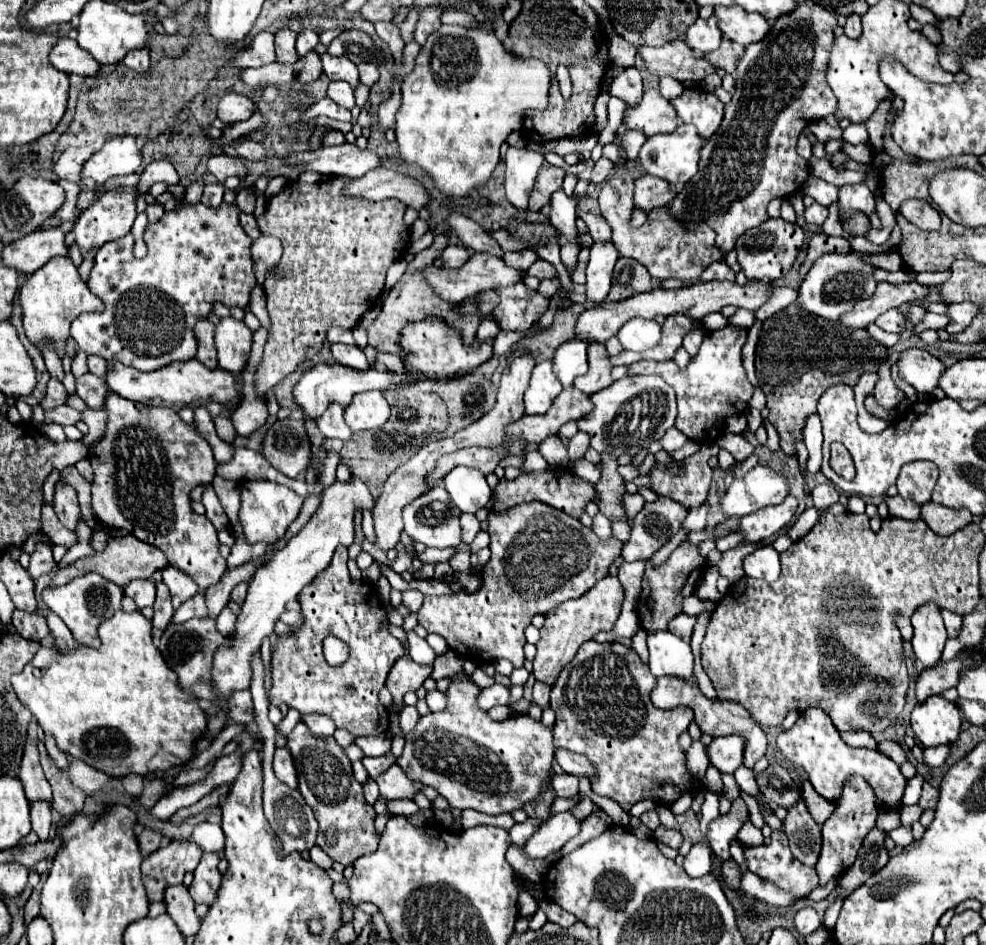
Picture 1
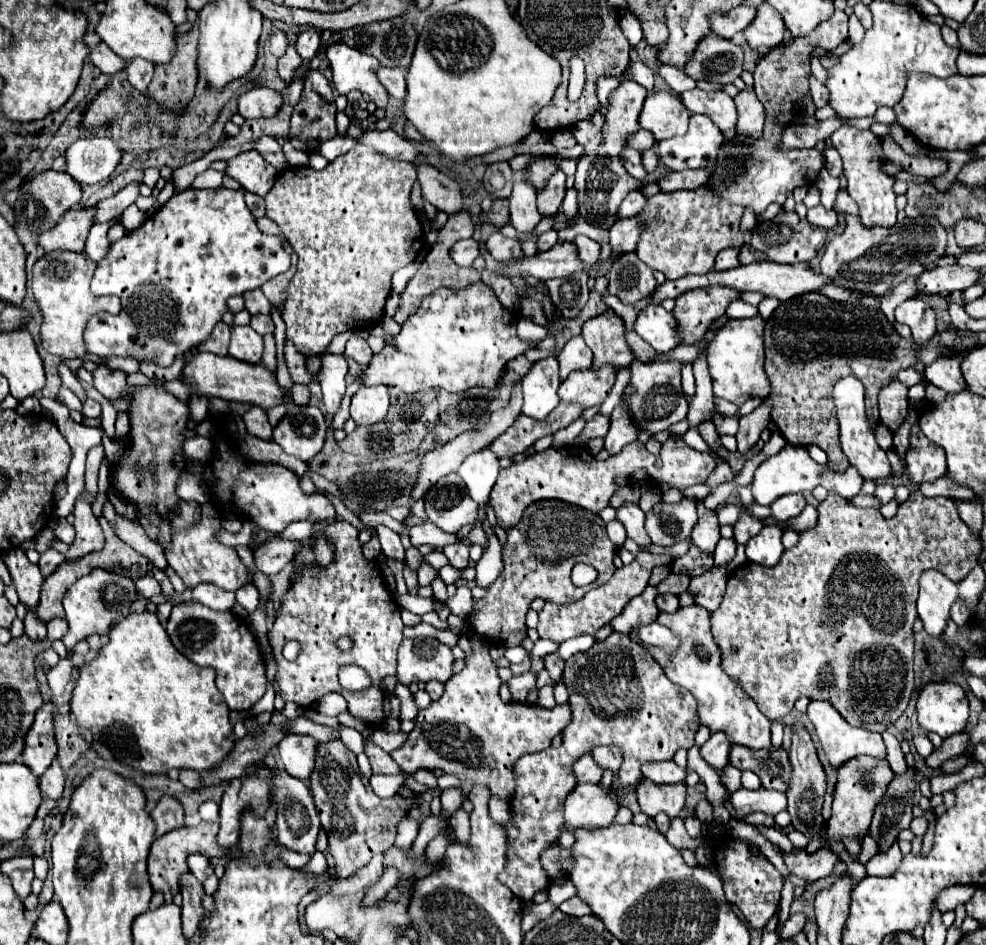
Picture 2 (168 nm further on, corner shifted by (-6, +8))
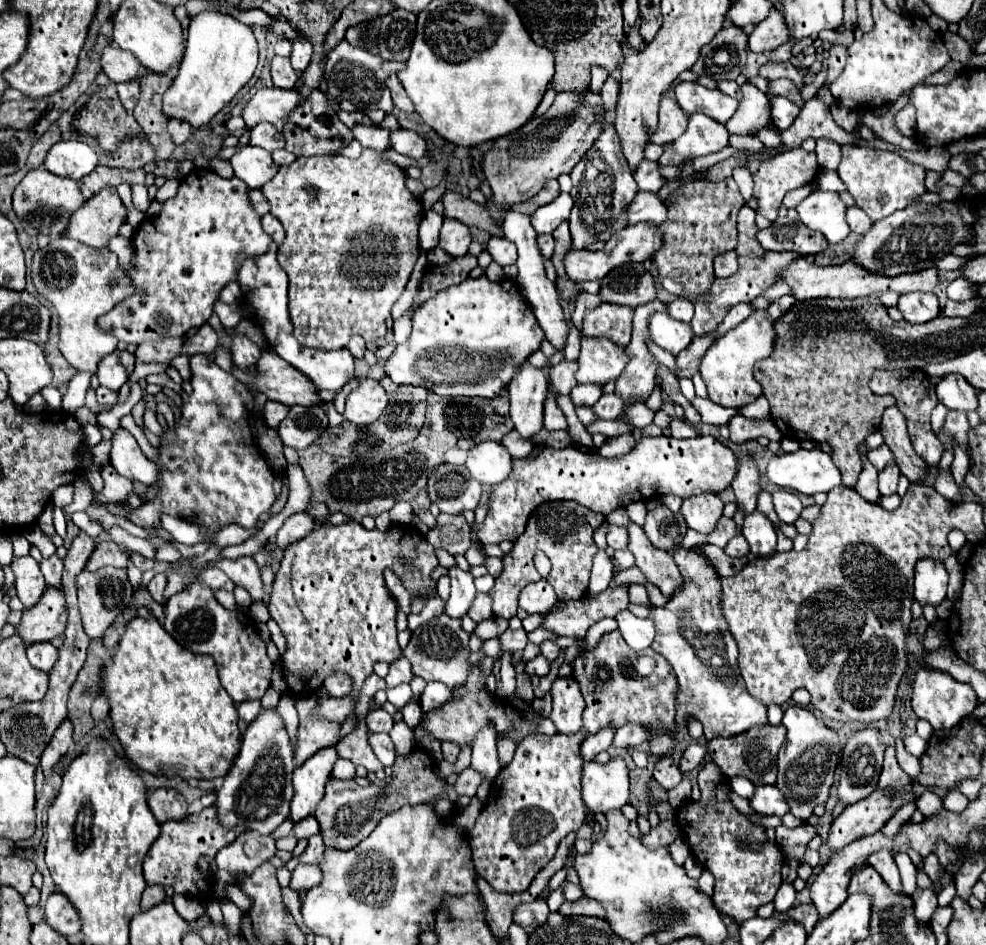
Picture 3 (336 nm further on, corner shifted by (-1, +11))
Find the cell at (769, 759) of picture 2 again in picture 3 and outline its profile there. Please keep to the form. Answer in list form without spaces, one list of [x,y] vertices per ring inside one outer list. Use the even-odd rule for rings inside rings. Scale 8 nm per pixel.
[[[767,724],[767,726],[753,726],[747,730],[747,734],[737,734],[731,738],[713,738],[707,744],[707,750],[713,758],[713,762],[723,770],[725,776],[745,776],[755,786],[763,784],[775,784],[777,776],[777,752],[785,742],[785,730],[783,724]]]

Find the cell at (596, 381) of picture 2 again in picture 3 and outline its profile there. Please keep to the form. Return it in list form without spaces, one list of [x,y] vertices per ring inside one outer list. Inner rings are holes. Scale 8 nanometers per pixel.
[[[583,338],[577,382],[579,384],[607,384],[613,378],[619,378],[627,366],[627,354],[623,346],[615,346],[611,340]]]

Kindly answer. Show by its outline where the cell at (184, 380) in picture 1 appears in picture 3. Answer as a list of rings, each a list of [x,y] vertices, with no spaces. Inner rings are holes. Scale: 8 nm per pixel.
[[[273,350],[263,352],[257,368],[257,376],[243,374],[239,368],[235,368],[233,374],[243,384],[253,384],[255,388],[259,388],[259,392],[263,392],[269,400],[277,400],[287,406],[323,404],[313,382],[305,374],[299,374],[299,370],[291,368],[289,362],[279,358]]]

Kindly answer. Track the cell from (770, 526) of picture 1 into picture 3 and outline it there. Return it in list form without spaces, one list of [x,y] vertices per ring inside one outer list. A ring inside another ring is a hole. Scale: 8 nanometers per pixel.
[[[787,490],[775,492],[773,504],[775,504],[775,512],[777,512],[779,520],[785,524],[793,524],[801,516],[801,510],[803,510],[801,500],[793,492],[787,492]]]

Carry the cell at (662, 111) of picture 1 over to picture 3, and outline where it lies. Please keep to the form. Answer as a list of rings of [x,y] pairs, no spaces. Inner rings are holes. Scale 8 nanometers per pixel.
[[[663,98],[659,108],[659,124],[657,130],[651,134],[651,142],[661,146],[671,144],[675,142],[675,138],[679,138],[679,134],[683,134],[685,128],[687,128],[687,114],[675,100]]]

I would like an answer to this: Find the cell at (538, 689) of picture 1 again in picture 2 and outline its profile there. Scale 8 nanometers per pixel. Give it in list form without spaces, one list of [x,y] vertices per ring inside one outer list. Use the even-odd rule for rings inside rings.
[[[550,653],[550,655],[546,655],[544,663],[546,663],[546,671],[550,673],[552,681],[554,681],[554,683],[562,681],[562,671],[564,671],[564,661],[562,661],[562,659],[558,657],[558,655]]]

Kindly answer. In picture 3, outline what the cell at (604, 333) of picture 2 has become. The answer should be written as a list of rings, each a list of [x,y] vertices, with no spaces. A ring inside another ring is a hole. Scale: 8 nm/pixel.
[[[601,304],[585,316],[583,336],[609,338],[621,346],[627,346],[633,330],[633,310],[617,304]]]

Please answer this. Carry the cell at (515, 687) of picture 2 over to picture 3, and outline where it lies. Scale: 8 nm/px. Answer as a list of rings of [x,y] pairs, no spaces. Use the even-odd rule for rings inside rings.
[[[539,654],[539,656],[533,658],[531,662],[527,662],[525,672],[527,672],[527,674],[537,674],[537,676],[547,676],[549,666],[551,666],[551,664],[543,658],[543,654]]]

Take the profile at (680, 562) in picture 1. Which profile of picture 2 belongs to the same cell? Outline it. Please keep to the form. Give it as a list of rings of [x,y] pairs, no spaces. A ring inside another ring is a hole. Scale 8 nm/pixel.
[[[702,501],[698,503],[698,523],[692,529],[690,541],[702,551],[712,555],[714,547],[720,539],[720,525],[718,525],[718,517],[714,511],[706,511]]]

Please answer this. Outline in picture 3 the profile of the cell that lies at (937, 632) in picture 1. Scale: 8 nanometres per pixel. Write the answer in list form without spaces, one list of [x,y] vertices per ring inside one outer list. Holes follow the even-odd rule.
[[[923,558],[915,564],[915,598],[921,606],[937,606],[945,600],[949,574],[939,560]]]

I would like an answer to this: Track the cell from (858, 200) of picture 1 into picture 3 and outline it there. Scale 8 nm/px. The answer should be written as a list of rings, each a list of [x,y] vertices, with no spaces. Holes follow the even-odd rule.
[[[845,144],[837,174],[845,182],[849,194],[855,198],[857,206],[873,222],[893,214],[895,210],[907,208],[909,204],[913,204],[915,200],[919,200],[927,192],[927,188],[925,188],[927,170],[919,164],[907,162],[903,156],[899,156],[897,152],[891,152],[891,150]]]

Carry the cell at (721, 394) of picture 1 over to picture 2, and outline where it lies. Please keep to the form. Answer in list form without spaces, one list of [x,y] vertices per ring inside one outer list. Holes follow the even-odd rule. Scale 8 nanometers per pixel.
[[[760,315],[752,319],[730,319],[708,345],[708,369],[714,383],[714,395],[718,399],[742,405],[750,397],[766,399],[770,383],[764,373],[764,319]]]

